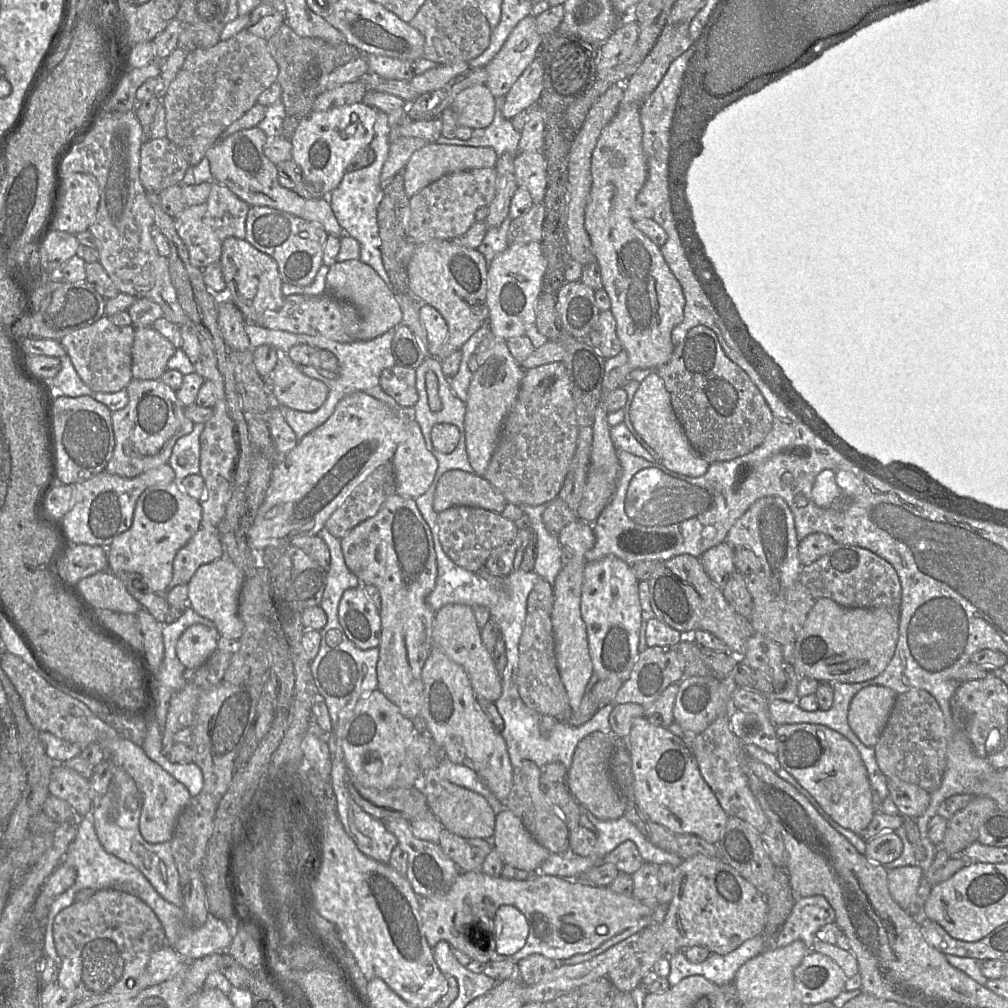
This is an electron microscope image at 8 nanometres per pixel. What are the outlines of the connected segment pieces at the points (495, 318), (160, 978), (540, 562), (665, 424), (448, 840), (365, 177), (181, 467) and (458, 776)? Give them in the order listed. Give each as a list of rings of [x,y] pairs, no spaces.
[[[541,242],[508,246],[507,249],[495,256],[488,267],[486,296],[489,308],[489,328],[495,336],[507,341],[510,338],[526,335],[527,330],[536,324],[537,300],[543,292],[545,272],[546,259]]]
[[[165,945],[151,956],[140,980],[140,987],[145,989],[170,979],[178,972],[182,960],[184,959],[171,946]]]
[[[520,505],[519,507],[530,518],[536,534],[537,556],[533,572],[553,586],[563,568],[561,563],[562,546],[557,536],[549,532],[543,522],[543,513],[547,505]]]
[[[656,371],[650,373],[640,383],[634,395],[629,416],[634,429],[659,453],[661,463],[667,469],[690,477],[701,477],[707,472],[710,463],[703,459],[690,444],[673,410],[665,383]]]
[[[446,829],[441,831],[438,845],[462,872],[481,870],[486,856],[493,849],[489,840],[463,838]]]
[[[376,135],[369,147],[376,153],[375,161],[367,167],[346,172],[340,184],[328,198],[332,210],[345,232],[355,238],[360,244],[360,260],[371,266],[386,285],[392,290],[391,280],[385,270],[381,254],[381,239],[377,221],[378,207],[383,198],[383,188],[380,176],[389,152],[389,138],[385,135]]]
[[[204,423],[195,424],[190,434],[176,441],[168,462],[175,472],[174,482],[200,473],[200,435],[204,427]]]
[[[443,753],[441,755],[441,761],[437,766],[437,773],[440,778],[483,796],[495,814],[500,813],[506,808],[505,803],[498,800],[495,795],[482,784],[476,772],[471,767],[452,763],[449,759],[444,757]]]

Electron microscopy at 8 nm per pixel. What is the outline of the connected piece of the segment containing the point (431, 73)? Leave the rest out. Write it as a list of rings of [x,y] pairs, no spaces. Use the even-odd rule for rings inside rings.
[[[461,61],[452,64],[438,64],[426,72],[415,76],[411,80],[411,85],[418,96],[438,90],[445,86],[451,79],[467,71],[469,62]]]

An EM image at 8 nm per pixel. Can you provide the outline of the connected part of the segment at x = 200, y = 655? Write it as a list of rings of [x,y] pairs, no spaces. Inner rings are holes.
[[[202,624],[188,627],[176,644],[177,657],[189,671],[195,671],[202,666],[216,650],[217,640],[208,627]]]

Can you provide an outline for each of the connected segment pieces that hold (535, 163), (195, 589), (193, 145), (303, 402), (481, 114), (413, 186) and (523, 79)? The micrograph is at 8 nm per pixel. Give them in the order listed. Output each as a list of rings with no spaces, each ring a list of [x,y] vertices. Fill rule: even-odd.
[[[519,152],[514,161],[515,176],[519,186],[525,187],[531,194],[534,204],[543,203],[547,187],[546,159],[542,152]]]
[[[224,555],[201,565],[187,584],[190,607],[200,616],[211,620],[220,636],[228,639],[239,640],[242,635],[243,625],[238,615],[238,598],[244,580],[244,572]]]
[[[247,29],[237,33],[235,36],[225,41],[218,42],[215,46],[210,48],[198,49],[189,52],[181,69],[170,84],[166,95],[162,99],[163,106],[166,110],[166,138],[173,142],[182,151],[182,154],[190,167],[198,165],[200,161],[206,156],[207,151],[220,140],[220,135],[222,132],[227,129],[234,121],[241,118],[257,103],[259,95],[277,80],[277,76],[278,65],[268,49],[267,40],[249,33]]]
[[[287,354],[280,355],[271,373],[271,391],[275,404],[302,412],[314,412],[326,401],[328,387],[305,375]]]
[[[475,85],[461,91],[453,100],[451,108],[459,126],[486,129],[494,118],[495,97],[486,85]]]
[[[436,142],[427,143],[424,147],[412,154],[402,171],[404,176],[405,192],[409,197],[412,197],[420,190],[446,174],[476,168],[495,167],[497,159],[498,157],[495,150],[488,146],[472,147],[439,144]]]
[[[537,56],[518,77],[506,94],[502,114],[511,120],[523,110],[529,110],[539,102],[544,83],[544,67]]]

